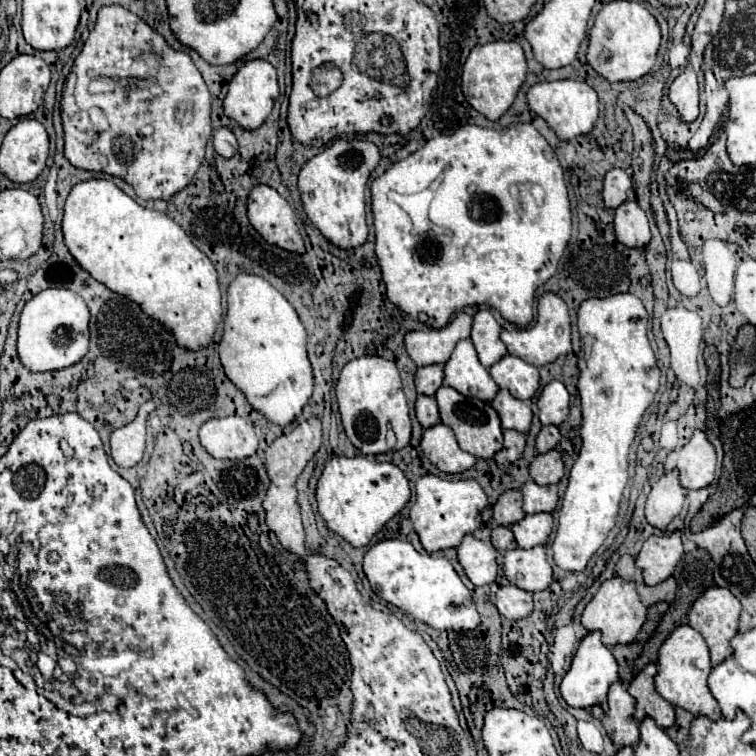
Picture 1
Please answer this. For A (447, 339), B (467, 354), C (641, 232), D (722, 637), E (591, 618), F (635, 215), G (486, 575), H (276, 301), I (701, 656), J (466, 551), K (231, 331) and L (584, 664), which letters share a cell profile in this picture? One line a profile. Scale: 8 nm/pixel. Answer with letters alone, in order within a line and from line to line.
A
B
C F
D
E
G J
H K
I
L

